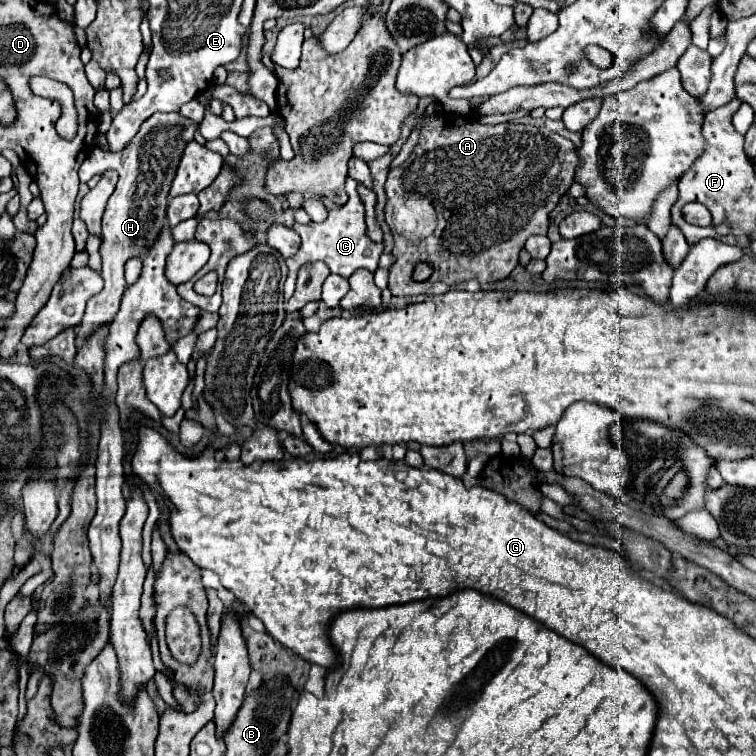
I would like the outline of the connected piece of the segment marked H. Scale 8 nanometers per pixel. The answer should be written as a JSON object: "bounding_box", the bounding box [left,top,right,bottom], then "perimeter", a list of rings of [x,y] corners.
{"bounding_box":[77,112,197,344],"perimeter":[[[155,112],[147,118],[135,138],[119,152],[93,150],[85,158],[79,168],[80,182],[87,183],[94,175],[103,174],[105,170],[117,170],[119,182],[115,192],[111,194],[105,214],[103,214],[103,242],[101,242],[101,258],[103,258],[103,280],[105,288],[87,302],[87,312],[83,316],[77,332],[77,344],[85,342],[97,328],[113,322],[113,316],[119,312],[121,296],[125,292],[125,262],[131,258],[145,258],[149,252],[149,244],[157,240],[161,232],[161,224],[165,224],[165,212],[169,206],[169,188],[173,176],[177,172],[177,164],[183,154],[183,146],[193,140],[193,132],[197,124],[189,118],[183,118],[177,112]]]}

